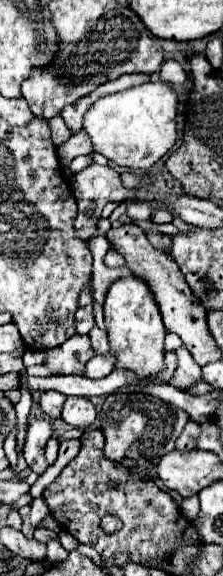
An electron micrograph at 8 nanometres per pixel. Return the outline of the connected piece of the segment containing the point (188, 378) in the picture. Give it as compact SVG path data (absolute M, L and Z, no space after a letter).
M187 348L177 350L177 360L179 360L179 366L171 378L171 386L187 392L191 384L197 384L201 380L201 366L191 358Z

